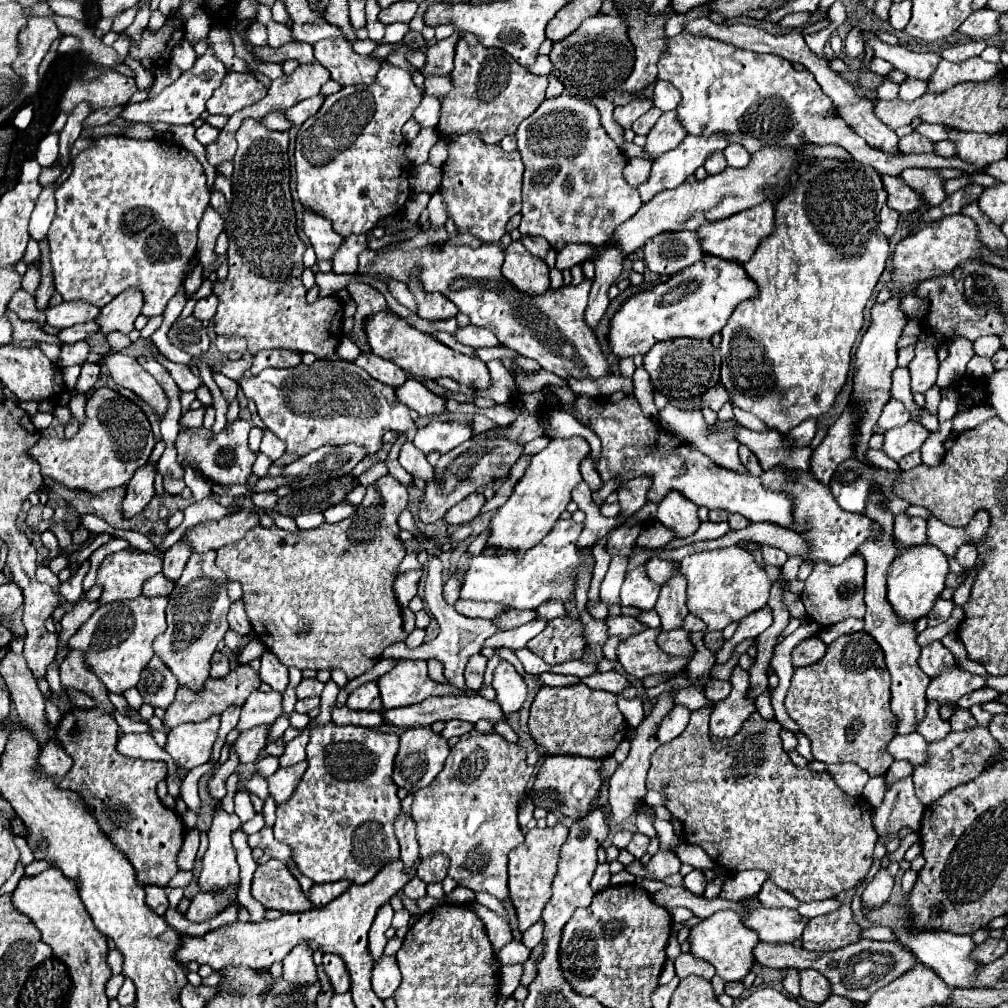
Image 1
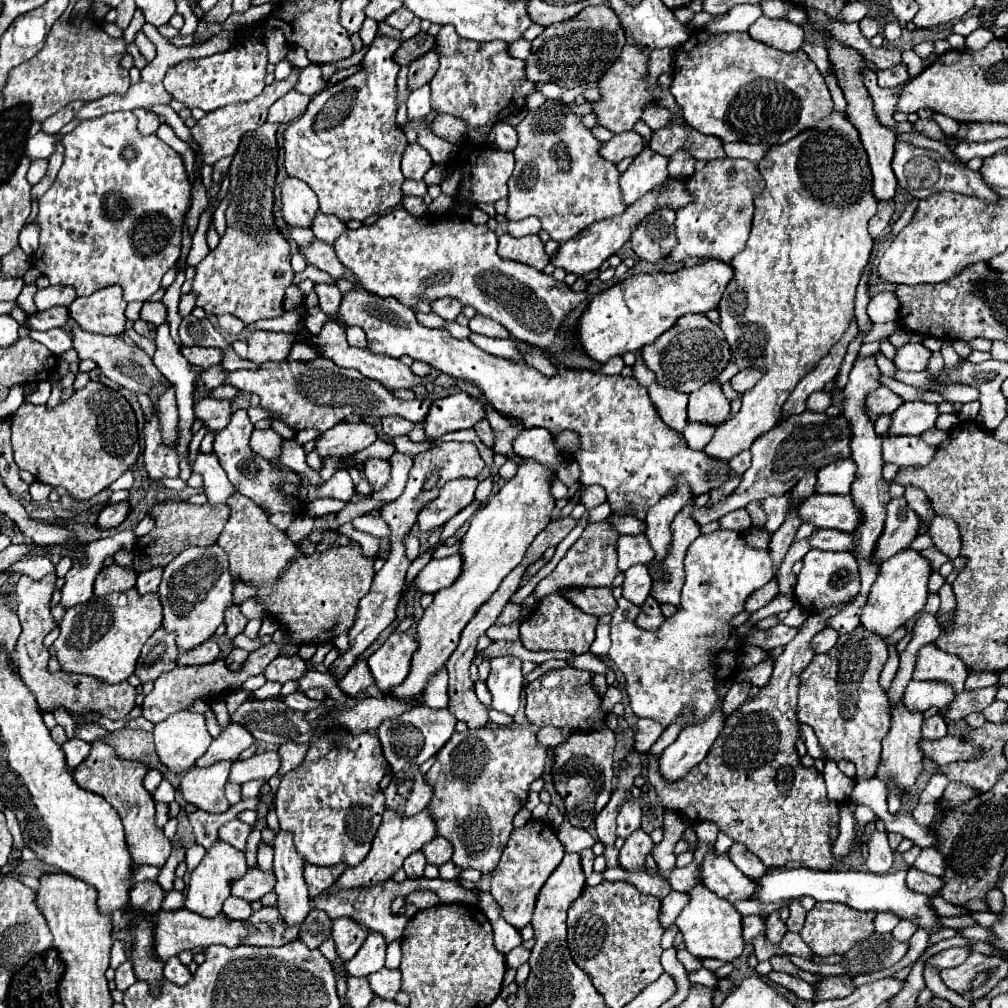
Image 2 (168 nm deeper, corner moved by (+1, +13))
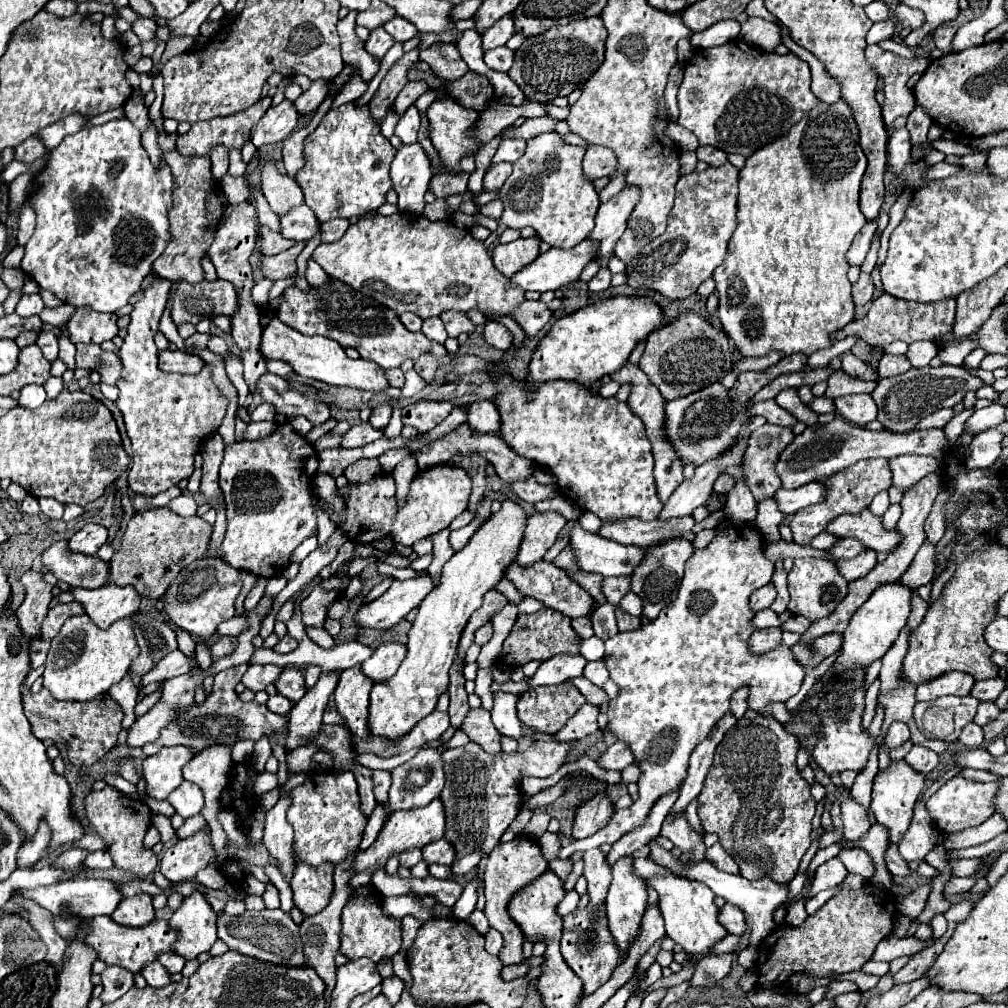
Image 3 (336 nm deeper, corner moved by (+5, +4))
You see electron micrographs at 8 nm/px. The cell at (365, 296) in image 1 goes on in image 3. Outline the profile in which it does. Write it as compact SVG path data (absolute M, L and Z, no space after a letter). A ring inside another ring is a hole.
M296 242L295 246L291 246L289 250L277 254L277 256L265 256L261 258L261 274L263 278L269 278L269 280L279 280L279 278L287 278L291 274L297 272L297 260L298 255L303 250L307 242Z

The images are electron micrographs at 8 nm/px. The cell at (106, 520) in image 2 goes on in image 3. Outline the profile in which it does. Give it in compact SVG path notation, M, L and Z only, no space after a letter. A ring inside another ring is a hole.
M87 524L69 538L69 550L79 554L95 554L107 542L107 528Z

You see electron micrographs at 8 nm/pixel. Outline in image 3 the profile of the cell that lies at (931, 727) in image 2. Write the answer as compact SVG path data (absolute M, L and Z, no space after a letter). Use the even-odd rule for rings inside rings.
M913 746L909 750L909 754L905 756L907 764L911 764L911 768L915 768L915 772L927 776L939 762L939 756L935 752L931 752L929 748L923 748L923 746Z

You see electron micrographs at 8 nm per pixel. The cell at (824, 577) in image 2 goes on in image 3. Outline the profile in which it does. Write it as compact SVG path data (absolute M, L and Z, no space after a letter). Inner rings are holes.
M797 558L789 572L787 586L789 586L789 594L791 594L791 600L787 606L789 612L805 616L811 622L829 616L847 594L847 580L843 576L839 576L835 564L829 560L817 560L817 558Z

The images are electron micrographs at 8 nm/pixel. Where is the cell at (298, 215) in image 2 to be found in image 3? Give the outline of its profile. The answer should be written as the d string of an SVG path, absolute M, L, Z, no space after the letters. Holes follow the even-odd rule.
M267 162L261 170L261 190L275 214L285 214L293 206L303 204L303 190L295 178L279 174L275 162Z

